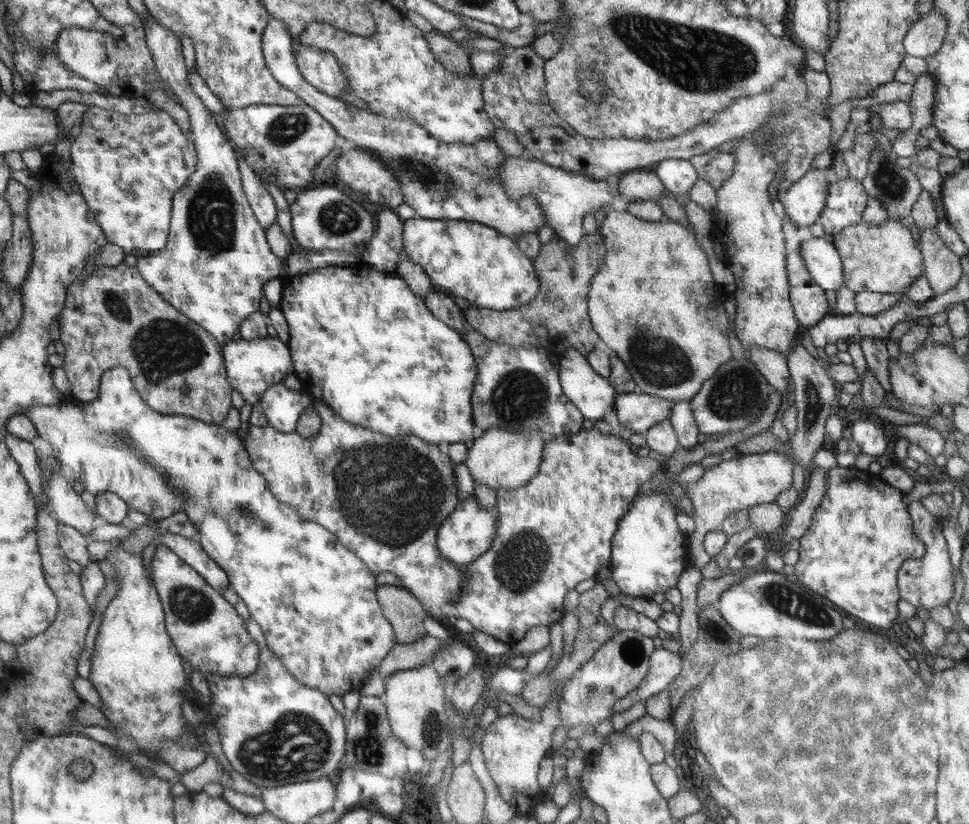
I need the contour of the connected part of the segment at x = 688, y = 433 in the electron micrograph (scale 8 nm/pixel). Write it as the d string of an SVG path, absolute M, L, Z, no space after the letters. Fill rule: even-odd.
M677 401L671 406L670 422L682 448L691 449L702 440L700 429L692 416L690 401Z

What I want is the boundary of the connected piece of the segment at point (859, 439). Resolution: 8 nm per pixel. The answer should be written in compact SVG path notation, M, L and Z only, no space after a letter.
M862 419L853 423L847 429L848 436L856 441L862 449L862 453L881 456L886 452L886 447L890 444L890 440L886 437L880 426L876 426L874 422L868 419Z

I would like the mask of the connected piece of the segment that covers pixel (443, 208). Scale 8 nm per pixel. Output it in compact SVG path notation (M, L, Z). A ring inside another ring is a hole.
M271 19L263 32L263 55L267 61L268 70L274 74L275 79L286 86L294 94L299 95L302 103L314 107L332 126L339 131L340 137L350 140L356 150L364 150L378 160L392 172L396 182L401 184L404 202L416 211L420 218L436 219L437 221L466 221L484 223L486 226L495 227L503 235L518 240L520 236L536 232L543 226L547 226L547 218L544 211L540 209L538 201L532 197L522 199L508 198L507 190L503 189L500 181L500 168L506 162L506 155L492 138L478 140L478 143L446 144L439 139L432 138L423 126L416 124L413 120L400 120L399 118L384 118L369 110L360 109L342 99L334 98L332 95L324 94L303 77L299 71L298 60L295 58L297 45L288 34L287 26L280 20Z

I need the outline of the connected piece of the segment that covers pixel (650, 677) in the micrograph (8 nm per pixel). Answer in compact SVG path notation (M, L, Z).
M664 648L654 650L654 652L652 652L652 656L650 656L649 669L646 677L644 680L642 680L642 683L640 686L638 686L638 688L636 688L636 690L628 693L626 696L624 696L624 698L620 698L620 700L614 704L611 716L614 713L627 710L628 708L632 707L634 703L645 702L645 700L648 700L650 696L654 696L654 694L666 691L667 687L670 686L670 684L672 684L676 678L678 678L682 659L683 658L680 656L680 654L675 654L674 652L670 652L670 650L665 650Z

